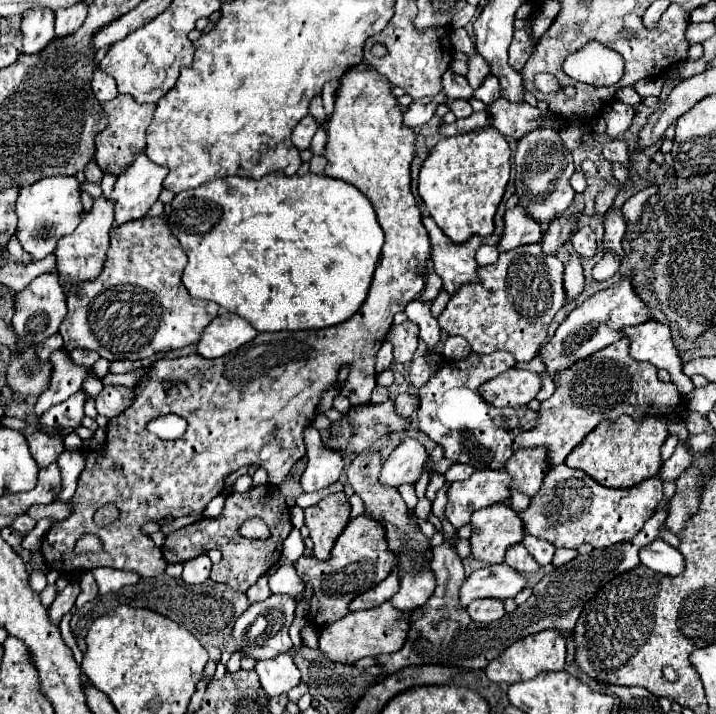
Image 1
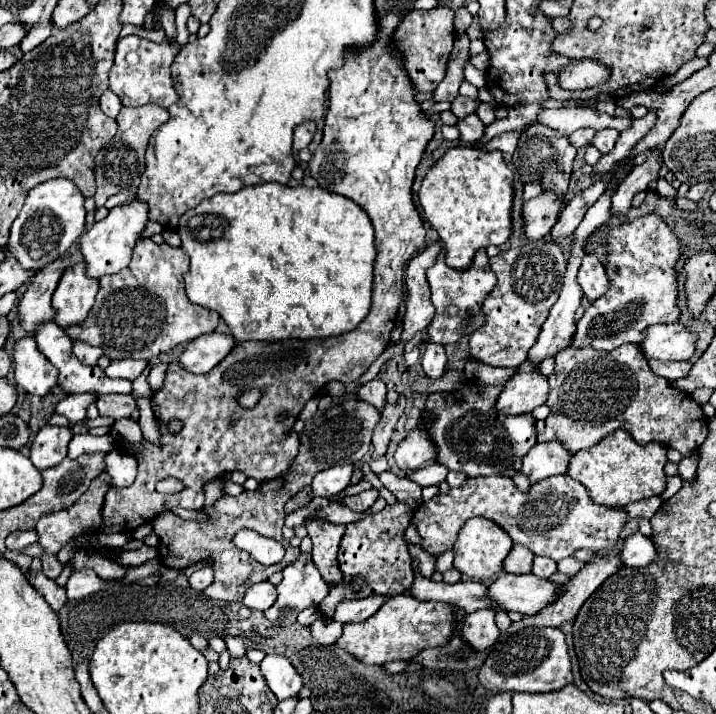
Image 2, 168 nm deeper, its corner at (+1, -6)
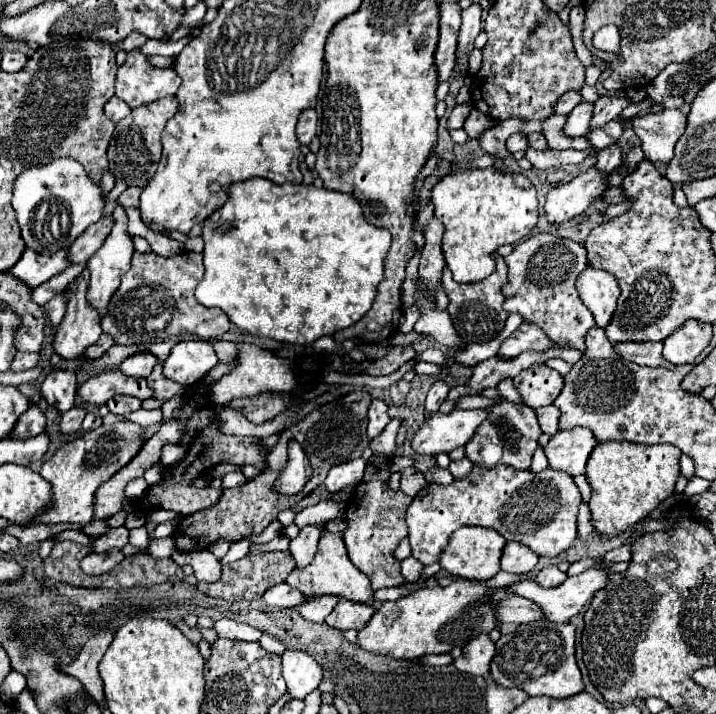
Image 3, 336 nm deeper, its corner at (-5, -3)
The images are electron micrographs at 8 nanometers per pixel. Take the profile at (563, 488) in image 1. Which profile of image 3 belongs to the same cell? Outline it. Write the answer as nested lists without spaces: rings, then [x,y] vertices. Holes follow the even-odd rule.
[[[474,466],[466,478],[454,480],[450,486],[430,484],[412,500],[406,512],[412,556],[422,564],[438,562],[450,536],[460,526],[484,526],[500,532],[510,542],[514,540],[532,548],[538,556],[556,558],[578,536],[576,518],[580,504],[580,490],[568,474],[558,474],[550,468],[534,474],[510,466],[496,466],[492,470]]]

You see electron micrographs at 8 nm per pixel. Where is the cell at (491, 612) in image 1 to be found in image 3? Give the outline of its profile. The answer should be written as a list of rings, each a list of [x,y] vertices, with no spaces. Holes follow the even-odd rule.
[[[486,632],[478,634],[476,638],[472,638],[462,648],[462,656],[454,660],[454,666],[460,672],[468,672],[468,674],[488,678],[490,660],[494,656],[494,650],[496,650],[496,644],[490,640],[490,634],[486,634]]]

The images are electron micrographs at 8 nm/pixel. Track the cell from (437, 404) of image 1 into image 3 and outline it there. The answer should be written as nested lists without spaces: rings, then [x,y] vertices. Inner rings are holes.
[[[496,398],[496,404],[484,408],[488,412],[486,420],[478,426],[474,438],[466,444],[466,458],[476,466],[494,468],[494,466],[514,466],[516,470],[530,470],[532,454],[538,448],[540,424],[536,412],[524,404],[512,404],[506,398]]]

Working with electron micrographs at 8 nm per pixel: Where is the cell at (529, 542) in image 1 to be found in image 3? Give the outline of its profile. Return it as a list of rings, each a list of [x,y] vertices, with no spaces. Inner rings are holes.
[[[550,564],[536,574],[536,582],[542,582],[542,586],[558,586],[564,580],[566,580],[566,572],[562,572],[556,564]]]

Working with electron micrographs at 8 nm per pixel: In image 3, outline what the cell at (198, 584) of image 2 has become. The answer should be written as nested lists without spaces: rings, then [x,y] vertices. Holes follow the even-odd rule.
[[[176,550],[172,554],[172,558],[180,566],[190,564],[194,568],[194,576],[198,582],[218,582],[222,576],[220,560],[210,550],[202,550],[202,552],[194,552],[194,554],[182,554]]]

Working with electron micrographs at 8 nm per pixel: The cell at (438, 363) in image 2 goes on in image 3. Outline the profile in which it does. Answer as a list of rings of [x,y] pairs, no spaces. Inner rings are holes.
[[[438,378],[438,380],[430,386],[430,390],[428,390],[428,396],[426,396],[426,410],[428,410],[428,412],[438,410],[440,404],[446,400],[450,388],[452,388],[452,386],[450,386],[446,380],[440,380],[440,378]]]

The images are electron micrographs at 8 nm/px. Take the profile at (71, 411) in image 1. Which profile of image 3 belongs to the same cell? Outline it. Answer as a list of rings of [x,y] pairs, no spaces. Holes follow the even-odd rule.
[[[118,368],[104,370],[104,372],[88,378],[78,388],[78,396],[80,396],[82,404],[88,408],[98,408],[98,406],[106,404],[110,398],[114,398],[116,394],[136,396],[140,400],[152,398],[152,390],[146,386],[144,378],[124,376]]]

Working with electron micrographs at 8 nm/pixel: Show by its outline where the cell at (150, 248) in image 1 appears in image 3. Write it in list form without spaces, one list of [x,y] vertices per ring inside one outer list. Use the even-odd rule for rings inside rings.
[[[184,250],[164,258],[156,252],[134,252],[132,268],[122,276],[122,284],[102,316],[102,332],[110,334],[114,342],[122,346],[148,346],[180,334],[194,334],[204,340],[220,338],[228,332],[230,320],[220,308],[206,308],[194,298],[194,288],[200,284],[202,276],[202,254]]]

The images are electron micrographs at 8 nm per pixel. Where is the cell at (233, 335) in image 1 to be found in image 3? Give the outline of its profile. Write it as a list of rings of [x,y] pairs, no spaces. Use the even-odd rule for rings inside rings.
[[[188,340],[178,342],[168,360],[164,362],[164,374],[176,380],[182,386],[192,386],[202,374],[212,370],[218,364],[218,356],[210,342],[206,340]]]

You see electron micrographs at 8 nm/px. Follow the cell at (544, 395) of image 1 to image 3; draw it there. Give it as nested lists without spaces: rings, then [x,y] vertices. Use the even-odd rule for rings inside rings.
[[[546,406],[546,408],[538,408],[536,410],[538,414],[538,422],[540,422],[540,428],[542,432],[554,436],[558,432],[558,418],[560,418],[560,410],[556,406]]]

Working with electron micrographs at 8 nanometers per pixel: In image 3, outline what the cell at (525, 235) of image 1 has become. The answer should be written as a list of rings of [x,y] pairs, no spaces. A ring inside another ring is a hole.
[[[594,168],[576,176],[568,184],[554,186],[546,194],[544,212],[550,224],[562,224],[582,214],[594,198],[602,194],[606,186],[606,176],[598,174]]]

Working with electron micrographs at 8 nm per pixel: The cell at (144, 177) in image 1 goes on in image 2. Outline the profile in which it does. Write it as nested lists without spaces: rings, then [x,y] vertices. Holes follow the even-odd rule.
[[[134,199],[132,203],[124,207],[110,209],[106,219],[102,219],[100,223],[94,223],[94,227],[88,229],[80,237],[80,249],[82,249],[84,263],[86,263],[86,275],[90,279],[100,279],[104,275],[114,275],[122,271],[130,263],[132,249],[146,223],[148,223],[148,205],[140,203],[138,199]]]

